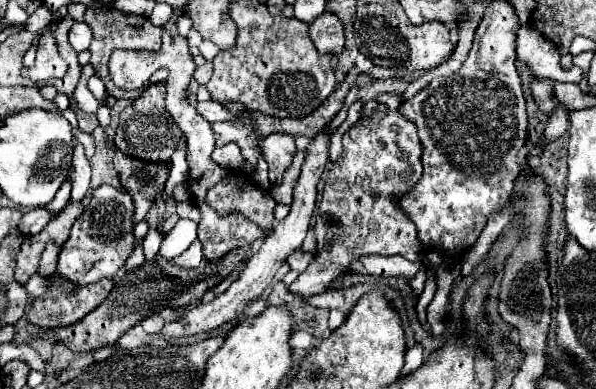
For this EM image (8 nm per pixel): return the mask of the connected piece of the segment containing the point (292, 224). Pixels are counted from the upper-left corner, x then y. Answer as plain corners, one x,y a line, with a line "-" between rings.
317,133
313,137
313,141
309,143
307,147
307,153
305,153
305,161
303,161
303,167
301,167
301,175
299,175
299,181
295,185
295,191
293,191
293,203
291,203
291,211
289,215
279,221
273,229
273,233
263,241
261,249
249,259
249,263
243,267
239,279
219,297
215,297
211,303
199,303
197,307
193,309
187,309
179,319
175,321
169,321
165,323
163,327
163,335
167,337
183,337
183,335
195,335
195,333
203,333
203,331
209,331
209,329
215,329
231,319
235,319
237,315
243,313
243,309
253,301
253,299
259,299
261,293
271,285
277,269
281,267
281,263
295,251
303,245
303,239
307,235
307,229
309,229
309,223
311,223
311,215
315,211
315,201
317,201
317,183
321,181
321,175
323,175
323,167
327,165
327,157
329,157
329,143
331,143
331,133

